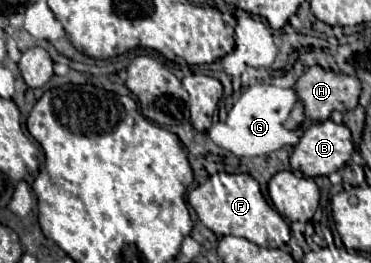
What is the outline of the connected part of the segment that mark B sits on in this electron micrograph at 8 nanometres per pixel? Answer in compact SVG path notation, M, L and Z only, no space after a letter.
M331 119L323 121L323 123L313 123L305 133L303 139L295 145L293 153L291 153L291 167L307 177L317 177L317 175L329 175L333 171L337 171L339 167L343 167L351 155L353 155L353 137L349 127L345 127L343 123L337 125Z

